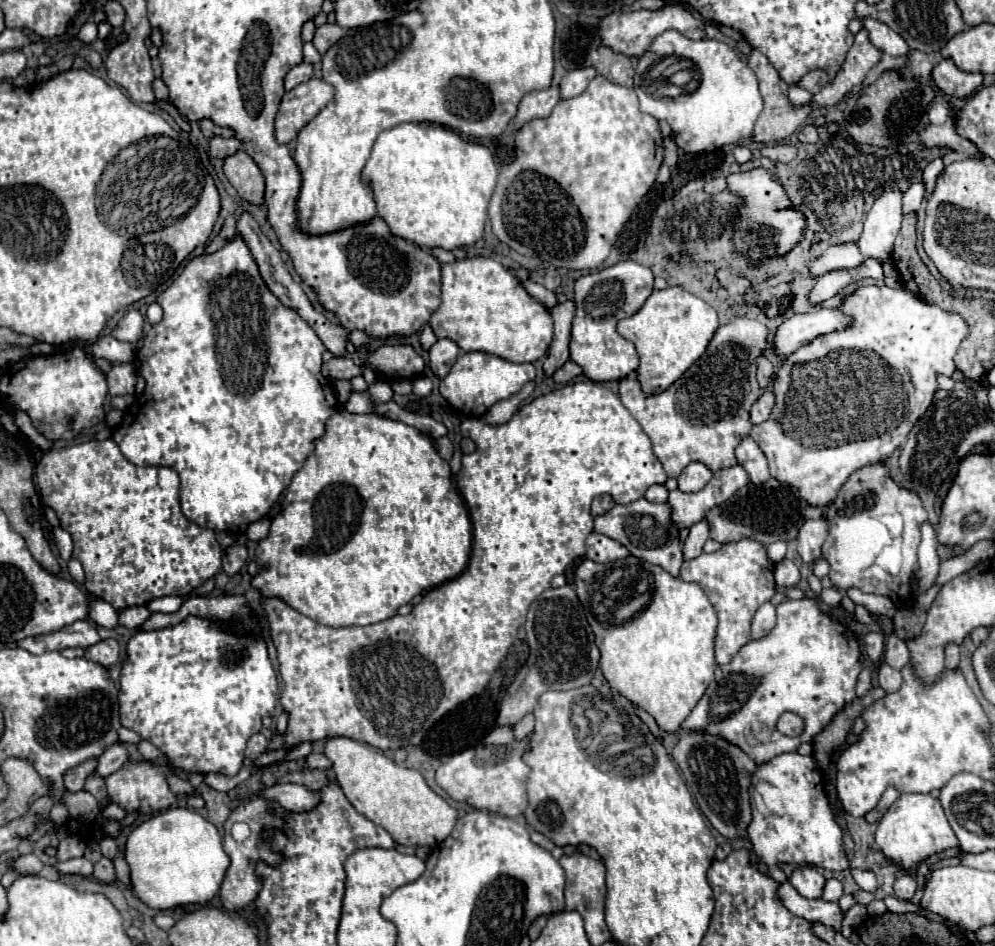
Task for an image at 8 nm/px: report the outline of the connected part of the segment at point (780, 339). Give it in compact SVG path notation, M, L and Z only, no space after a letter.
M820 308L812 314L796 314L776 330L776 352L790 356L792 352L810 344L822 334L832 334L834 330L850 328L852 322L854 320L850 318L850 314L838 308Z

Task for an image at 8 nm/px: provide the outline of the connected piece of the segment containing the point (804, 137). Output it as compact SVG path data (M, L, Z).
M804 126L800 132L798 132L798 140L802 144L816 144L818 142L818 132L814 126Z

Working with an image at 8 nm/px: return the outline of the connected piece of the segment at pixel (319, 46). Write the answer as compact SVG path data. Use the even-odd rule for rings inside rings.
M322 24L320 28L316 28L312 44L320 54L326 54L326 50L334 46L342 36L344 36L344 30L338 24Z

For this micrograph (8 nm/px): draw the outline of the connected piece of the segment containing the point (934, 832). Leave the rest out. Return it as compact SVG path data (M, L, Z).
M902 794L894 802L894 806L890 806L890 810L880 818L876 844L894 864L900 864L904 868L916 868L924 858L958 846L958 840L946 820L938 798L934 798L932 794Z

